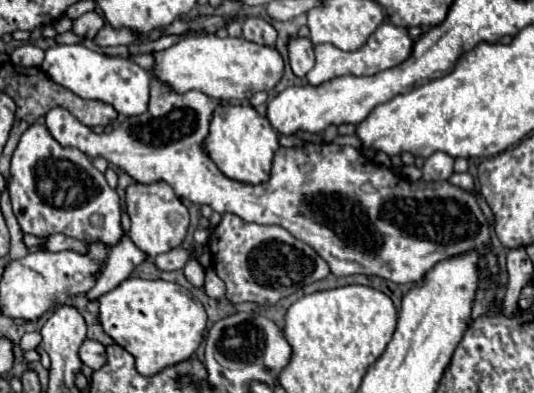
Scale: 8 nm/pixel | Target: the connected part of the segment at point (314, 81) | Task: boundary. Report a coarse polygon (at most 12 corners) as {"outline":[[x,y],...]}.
{"outline":[[385,21],[367,43],[341,51],[315,45],[317,87],[343,75],[375,75],[403,63],[413,41]]}

